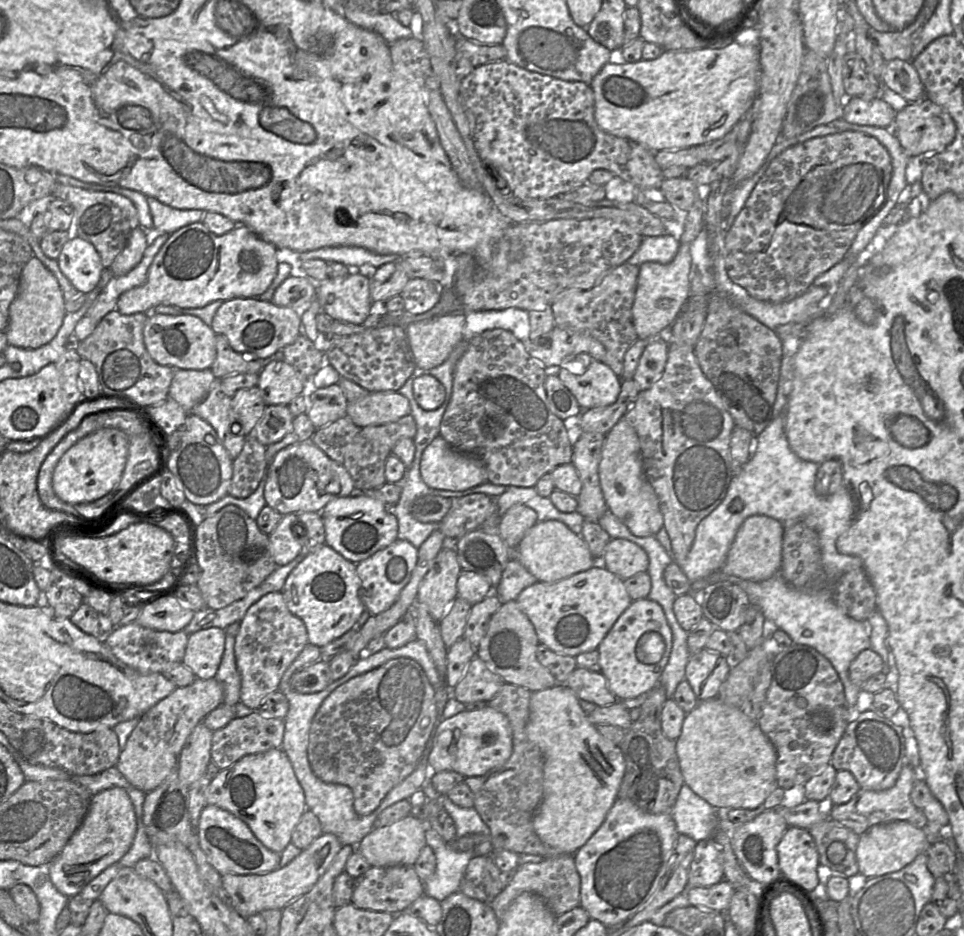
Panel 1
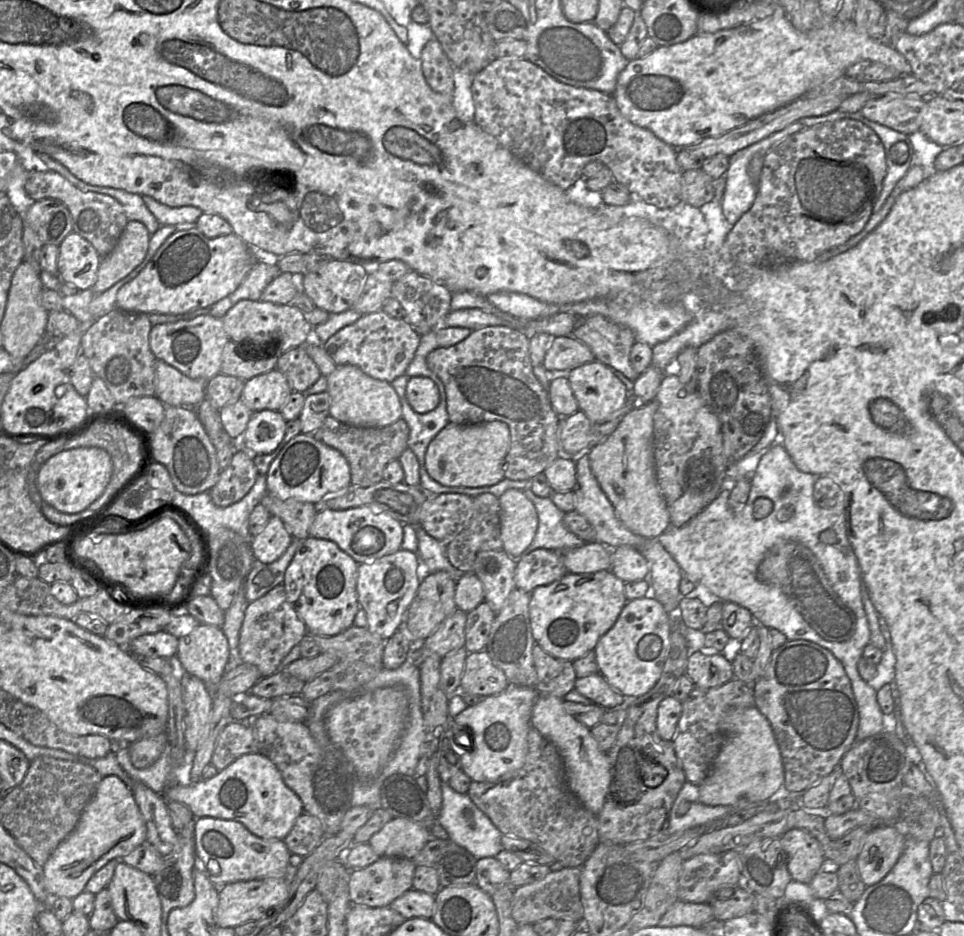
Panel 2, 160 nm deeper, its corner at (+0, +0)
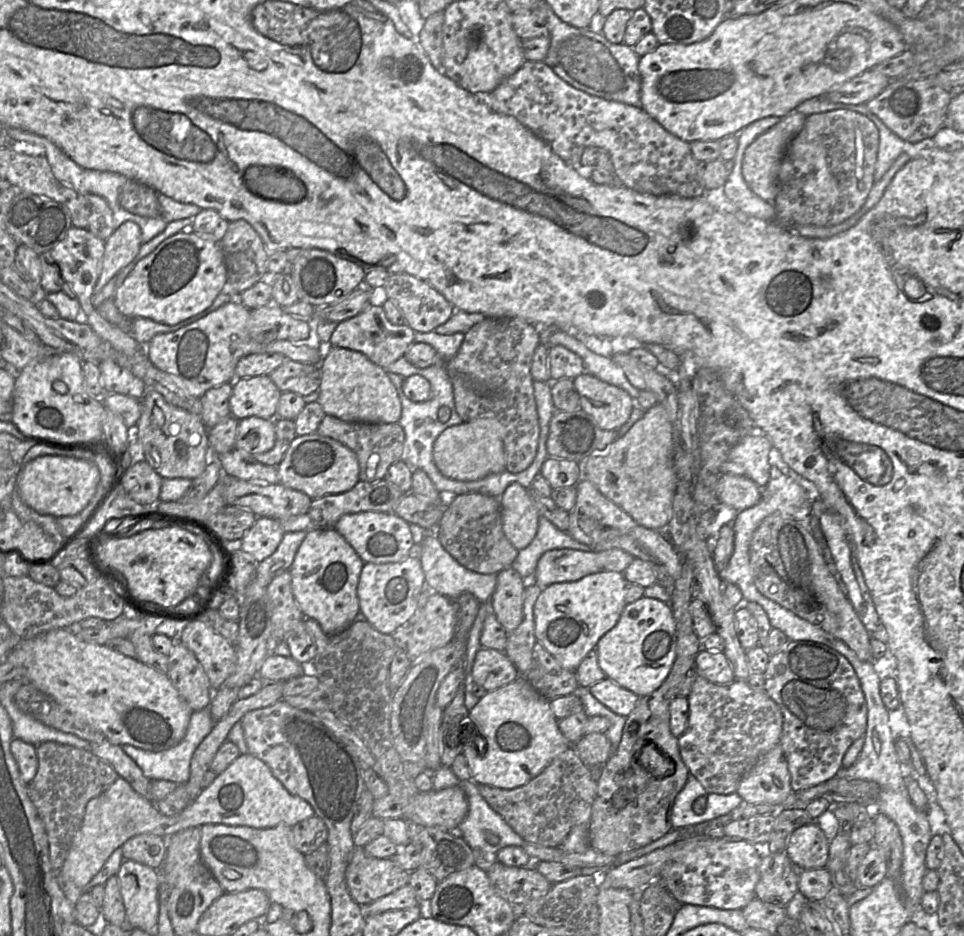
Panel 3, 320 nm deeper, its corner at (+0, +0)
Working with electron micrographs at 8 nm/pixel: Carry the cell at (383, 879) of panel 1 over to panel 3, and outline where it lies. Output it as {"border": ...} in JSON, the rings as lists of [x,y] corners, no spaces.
{"border":[[[355,847],[345,877],[352,899],[360,906],[366,906],[407,885],[410,872],[400,867],[392,858],[375,858],[368,855],[363,847]]]}

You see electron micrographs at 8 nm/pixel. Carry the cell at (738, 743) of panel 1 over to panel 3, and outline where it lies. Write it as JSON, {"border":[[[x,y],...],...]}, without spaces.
{"border":[[[780,743],[758,760],[741,780],[736,791],[745,803],[768,803],[772,805],[788,805],[792,792],[790,773]]]}

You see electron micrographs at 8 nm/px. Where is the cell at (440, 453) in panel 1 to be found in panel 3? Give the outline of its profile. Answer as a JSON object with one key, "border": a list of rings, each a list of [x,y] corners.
{"border":[[[478,418],[445,429],[433,444],[433,460],[447,478],[475,481],[506,470],[504,428],[493,418]]]}

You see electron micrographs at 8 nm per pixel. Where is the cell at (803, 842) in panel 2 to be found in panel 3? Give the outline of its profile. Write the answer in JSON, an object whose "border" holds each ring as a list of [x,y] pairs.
{"border":[[[813,821],[791,833],[785,852],[798,870],[825,868],[829,842],[829,836]]]}

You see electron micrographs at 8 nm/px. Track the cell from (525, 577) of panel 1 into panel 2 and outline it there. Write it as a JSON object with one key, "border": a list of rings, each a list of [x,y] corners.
{"border":[[[548,549],[525,552],[516,560],[515,588],[531,593],[535,588],[548,585],[566,573],[561,552]]]}

